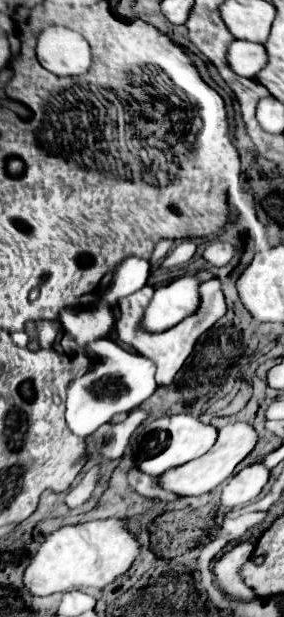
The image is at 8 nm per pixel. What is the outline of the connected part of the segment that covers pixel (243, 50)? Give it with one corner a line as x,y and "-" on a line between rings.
235,40
229,46
227,62
235,74
245,78
255,78
257,72
267,64
267,50
263,44

